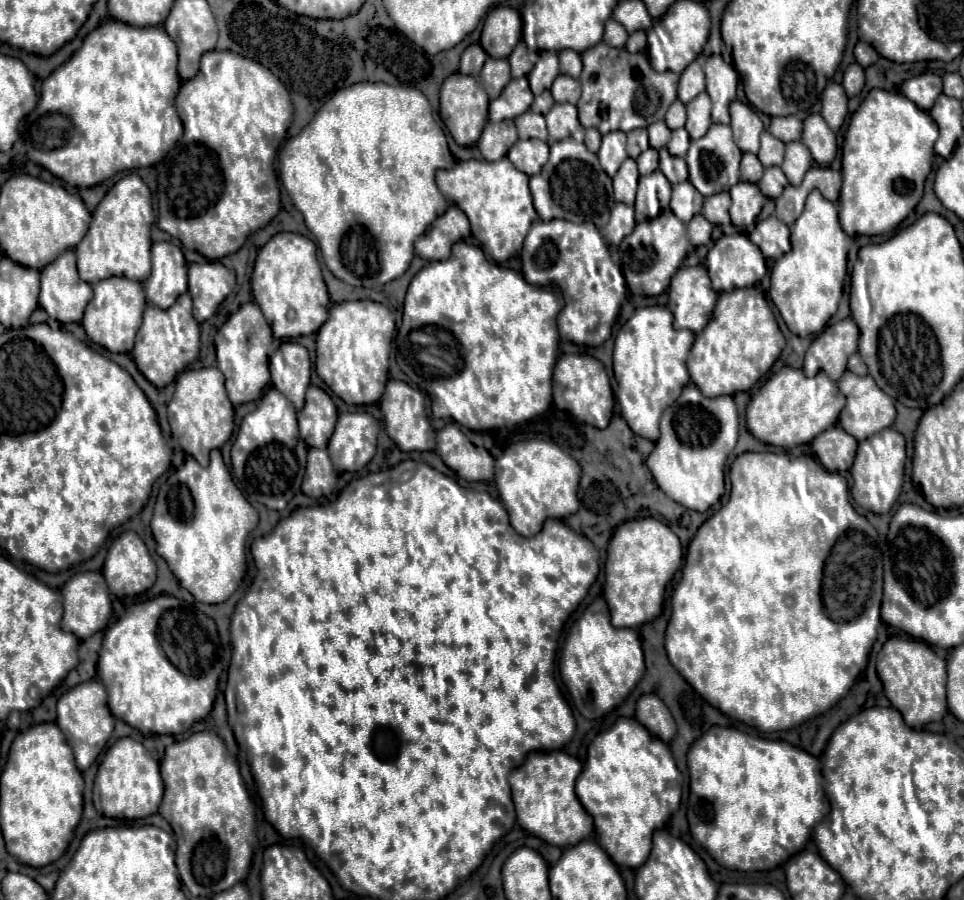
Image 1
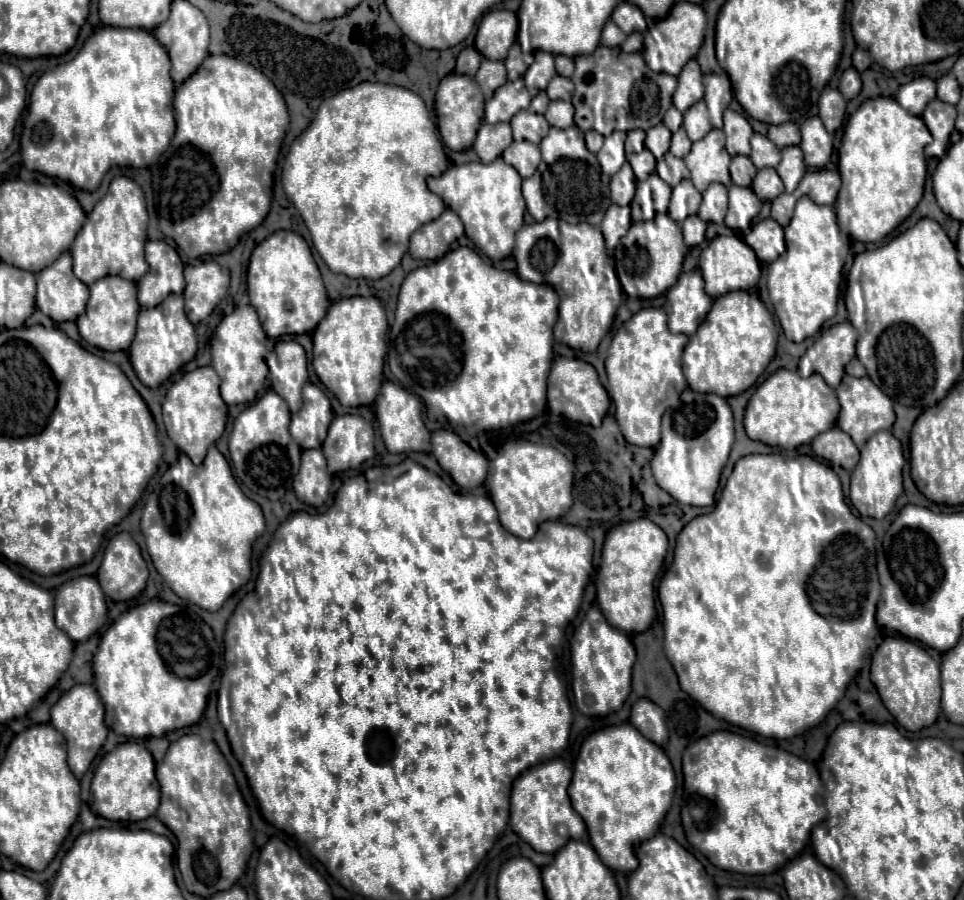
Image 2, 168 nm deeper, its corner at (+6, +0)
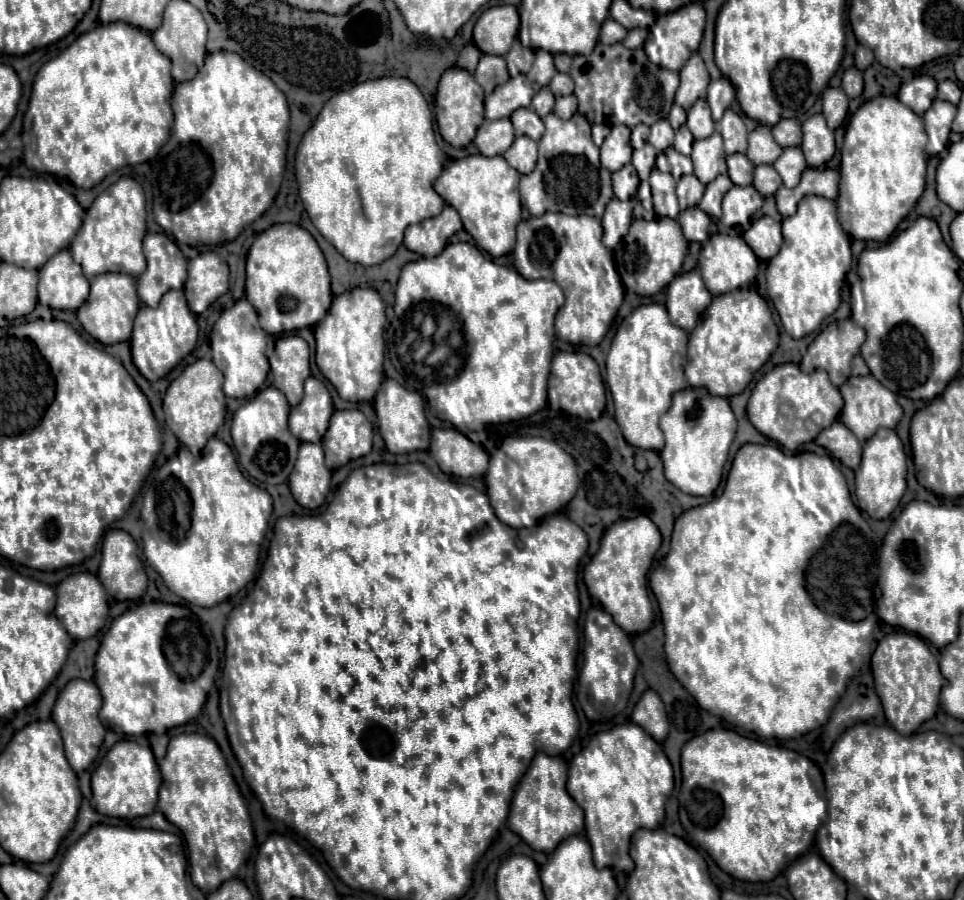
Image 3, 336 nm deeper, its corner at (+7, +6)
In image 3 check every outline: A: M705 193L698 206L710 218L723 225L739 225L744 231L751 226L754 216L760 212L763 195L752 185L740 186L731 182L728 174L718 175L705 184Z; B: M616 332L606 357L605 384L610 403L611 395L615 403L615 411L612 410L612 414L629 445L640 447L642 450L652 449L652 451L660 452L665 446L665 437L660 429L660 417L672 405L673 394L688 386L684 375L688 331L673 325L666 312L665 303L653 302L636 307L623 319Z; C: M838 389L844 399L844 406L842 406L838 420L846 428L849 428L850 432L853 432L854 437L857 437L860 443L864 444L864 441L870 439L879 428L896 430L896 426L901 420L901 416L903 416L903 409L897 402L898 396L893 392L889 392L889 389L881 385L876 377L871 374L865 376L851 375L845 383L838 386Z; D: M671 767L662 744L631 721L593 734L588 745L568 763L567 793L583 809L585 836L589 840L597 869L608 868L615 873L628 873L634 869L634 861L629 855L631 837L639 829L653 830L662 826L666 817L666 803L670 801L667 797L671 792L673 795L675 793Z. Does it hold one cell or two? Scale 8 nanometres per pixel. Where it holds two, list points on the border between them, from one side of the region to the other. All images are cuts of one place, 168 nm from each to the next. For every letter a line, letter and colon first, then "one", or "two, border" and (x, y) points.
A: two, border (733, 183), (723, 196), (721, 216), (718, 220)
B: one
C: one
D: one

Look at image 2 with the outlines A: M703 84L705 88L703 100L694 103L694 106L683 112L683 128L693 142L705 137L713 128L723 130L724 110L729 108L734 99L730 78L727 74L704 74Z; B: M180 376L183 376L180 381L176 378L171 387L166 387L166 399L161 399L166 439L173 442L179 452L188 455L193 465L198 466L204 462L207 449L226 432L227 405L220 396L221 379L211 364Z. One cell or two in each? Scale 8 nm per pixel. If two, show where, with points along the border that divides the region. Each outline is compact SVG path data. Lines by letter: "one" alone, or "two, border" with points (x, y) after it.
A: two, border (703, 100), (710, 124), (713, 127)
B: one

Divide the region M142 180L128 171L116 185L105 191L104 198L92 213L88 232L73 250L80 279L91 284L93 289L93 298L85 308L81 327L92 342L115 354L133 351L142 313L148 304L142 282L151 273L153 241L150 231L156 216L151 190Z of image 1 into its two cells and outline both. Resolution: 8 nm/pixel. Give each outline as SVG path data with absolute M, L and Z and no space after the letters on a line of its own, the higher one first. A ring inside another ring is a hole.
M128 171L118 180L92 213L88 232L77 243L74 252L80 279L94 284L108 277L119 276L143 282L151 273L150 231L156 216L152 206L151 190L136 173Z
M113 276L91 284L91 286L93 289L93 298L85 308L84 316L81 320L81 327L85 329L85 333L88 335L87 337L92 342L101 345L107 351L115 354L131 354L137 331L141 327L142 313L148 304L143 284L138 281L126 279L126 277Z

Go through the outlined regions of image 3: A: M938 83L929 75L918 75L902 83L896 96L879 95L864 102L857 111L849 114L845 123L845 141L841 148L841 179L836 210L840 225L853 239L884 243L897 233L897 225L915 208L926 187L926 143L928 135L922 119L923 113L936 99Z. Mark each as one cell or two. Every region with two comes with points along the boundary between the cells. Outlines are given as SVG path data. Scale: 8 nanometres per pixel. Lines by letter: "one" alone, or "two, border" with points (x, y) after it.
A: two, border (895, 96), (908, 106), (921, 116)

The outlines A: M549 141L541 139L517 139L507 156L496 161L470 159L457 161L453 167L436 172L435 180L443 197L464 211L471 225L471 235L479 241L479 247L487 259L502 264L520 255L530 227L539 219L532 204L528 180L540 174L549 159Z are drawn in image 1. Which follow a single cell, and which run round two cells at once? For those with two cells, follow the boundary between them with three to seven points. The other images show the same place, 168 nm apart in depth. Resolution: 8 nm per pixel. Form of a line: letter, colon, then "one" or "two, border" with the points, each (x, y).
A: two, border (507, 156), (507, 159), (514, 166), (529, 176)

